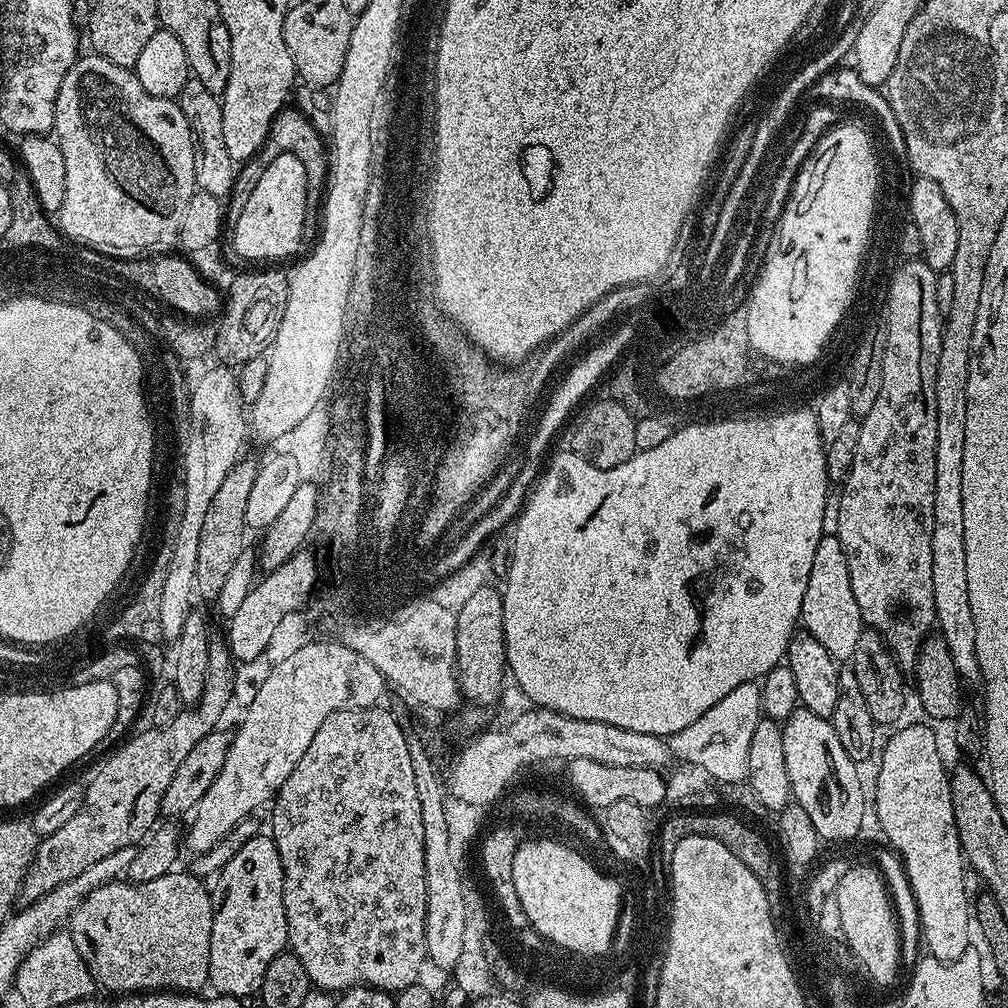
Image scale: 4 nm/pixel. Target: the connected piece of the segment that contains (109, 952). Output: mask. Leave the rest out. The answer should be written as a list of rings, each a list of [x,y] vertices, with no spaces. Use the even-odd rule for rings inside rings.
[[[173,870],[162,878],[133,884],[118,882],[118,898],[114,906],[102,906],[102,924],[92,924],[88,940],[82,944],[82,932],[71,932],[74,946],[80,944],[78,954],[84,952],[82,962],[92,964],[90,974],[103,988],[200,988],[208,984],[210,966],[210,930],[214,896],[201,877],[191,871]]]

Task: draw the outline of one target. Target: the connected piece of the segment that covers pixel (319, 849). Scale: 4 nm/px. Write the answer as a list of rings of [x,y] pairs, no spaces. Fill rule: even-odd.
[[[408,752],[408,762],[412,777],[408,777],[408,806],[406,798],[400,798],[392,792],[382,792],[376,798],[366,798],[364,808],[358,804],[354,808],[324,808],[324,806],[304,806],[304,812],[282,812],[280,807],[273,803],[270,808],[272,829],[270,835],[276,844],[276,849],[283,868],[283,908],[288,923],[288,948],[300,959],[302,966],[306,966],[309,981],[315,987],[322,988],[333,994],[343,993],[353,986],[369,986],[381,988],[384,992],[396,994],[401,989],[417,983],[421,979],[420,971],[428,960],[426,946],[426,906],[428,905],[428,891],[424,877],[424,835],[422,834],[422,810],[418,802],[418,786],[415,785],[416,763]]]

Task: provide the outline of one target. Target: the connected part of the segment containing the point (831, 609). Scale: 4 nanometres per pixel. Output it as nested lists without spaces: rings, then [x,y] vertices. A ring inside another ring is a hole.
[[[834,534],[821,536],[818,548],[814,550],[814,566],[810,566],[806,592],[802,594],[799,623],[803,631],[809,632],[818,638],[818,642],[822,642],[822,646],[826,646],[835,661],[851,661],[854,646],[858,646],[862,621],[858,604],[854,602],[854,592],[850,590],[846,554],[842,550],[842,542]]]

